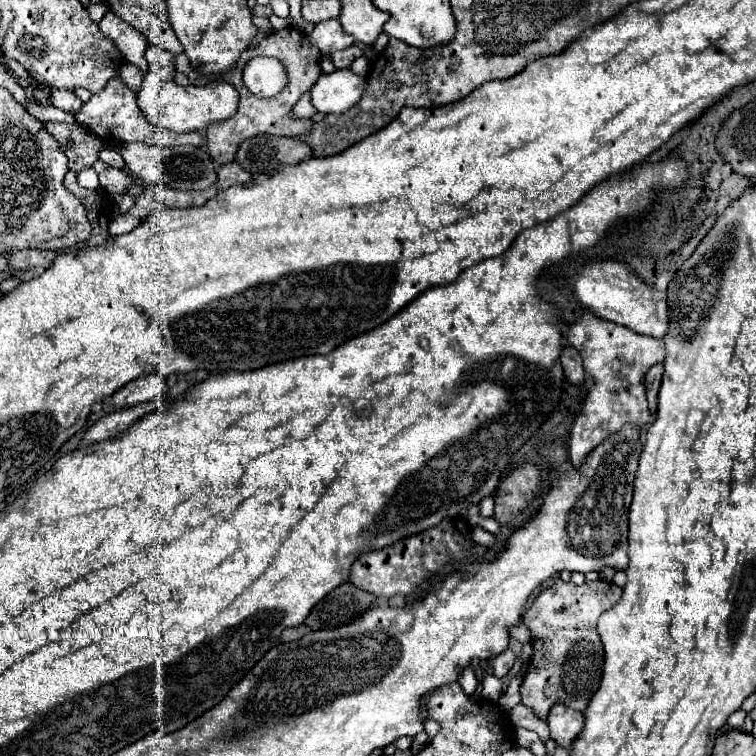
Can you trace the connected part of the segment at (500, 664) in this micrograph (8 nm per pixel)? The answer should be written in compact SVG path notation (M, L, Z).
M511 649L503 651L501 655L497 655L497 657L493 657L493 659L489 661L489 665L493 667L493 675L495 675L495 677L505 677L505 675L511 671L513 663L515 663L515 655L513 655Z

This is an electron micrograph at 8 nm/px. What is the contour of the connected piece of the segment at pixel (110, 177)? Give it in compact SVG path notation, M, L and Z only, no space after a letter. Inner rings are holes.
M97 161L93 167L95 167L95 171L99 173L101 187L103 187L105 191L109 191L111 195L123 195L123 193L127 193L127 191L133 187L131 175L127 175L123 169L107 167L103 161Z

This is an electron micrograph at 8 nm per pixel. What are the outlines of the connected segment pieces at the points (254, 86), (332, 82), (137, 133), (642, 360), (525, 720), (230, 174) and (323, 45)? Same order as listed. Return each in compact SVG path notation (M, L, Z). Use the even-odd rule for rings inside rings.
M255 57L243 69L243 83L255 97L273 97L287 85L287 75L277 59Z
M339 69L339 71L331 73L331 75L323 73L319 77L319 81L311 89L311 103L321 113L343 113L343 111L347 111L349 107L353 107L361 99L363 87L365 87L365 77L355 75L351 69Z
M113 77L103 91L99 91L97 95L91 95L91 99L87 103L83 103L83 107L79 111L75 111L75 119L79 125L87 127L91 133L95 133L101 139L107 139L111 143L135 143L141 141L145 145L159 145L159 147L167 147L167 145L201 145L203 137L197 131L191 133L173 133L167 129L159 129L151 123L147 123L147 119L143 119L143 113L137 109L137 91L131 91L125 81L121 77Z
M585 313L575 325L571 325L565 337L581 353L587 373L595 379L593 389L587 393L583 409L573 423L569 439L569 457L573 467L579 469L595 447L619 433L625 425L643 429L645 425L653 423L655 417L649 413L645 403L643 375L651 365L665 359L665 345L661 339L639 335L623 325L607 323L589 313Z
M515 705L511 711L509 711L509 719L511 719L511 723L515 725L515 727L525 727L525 729L535 731L539 737L541 737L541 741L543 743L547 743L549 741L549 728L545 721L540 720L533 715L533 711L529 709L529 707L525 707L525 705Z
M235 161L221 165L217 175L219 175L217 185L221 189L229 189L231 185L239 185L239 183L249 183L251 181L251 173L243 171L243 167L239 167L239 163L235 163Z
M327 19L323 23L317 23L315 29L313 29L313 33L309 35L309 39L323 53L333 53L333 51L351 47L355 43L355 37L353 35L347 35L341 29L339 19Z

